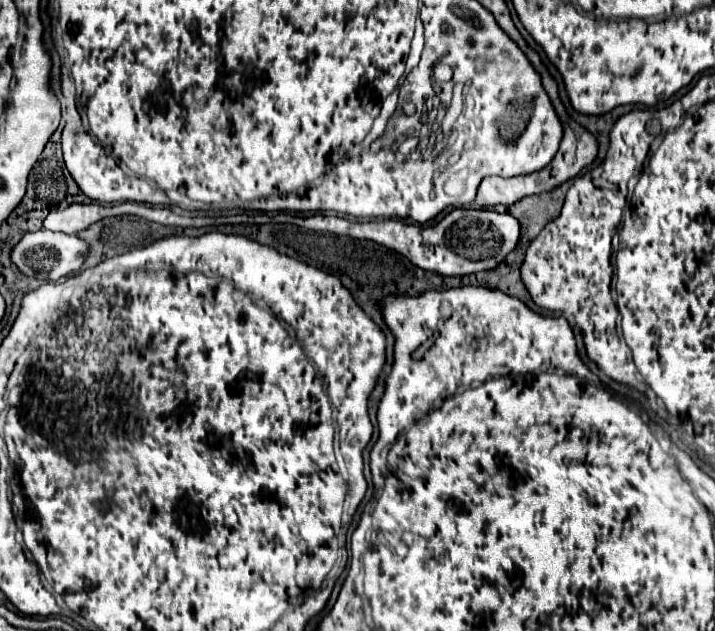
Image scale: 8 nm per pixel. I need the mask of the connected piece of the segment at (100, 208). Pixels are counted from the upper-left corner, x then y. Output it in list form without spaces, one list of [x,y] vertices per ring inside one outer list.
[[[90,203],[90,205],[68,205],[62,211],[52,211],[44,219],[44,227],[52,231],[64,231],[64,233],[80,233],[92,223],[110,217],[110,215],[130,215],[130,205],[100,205],[100,203]]]

